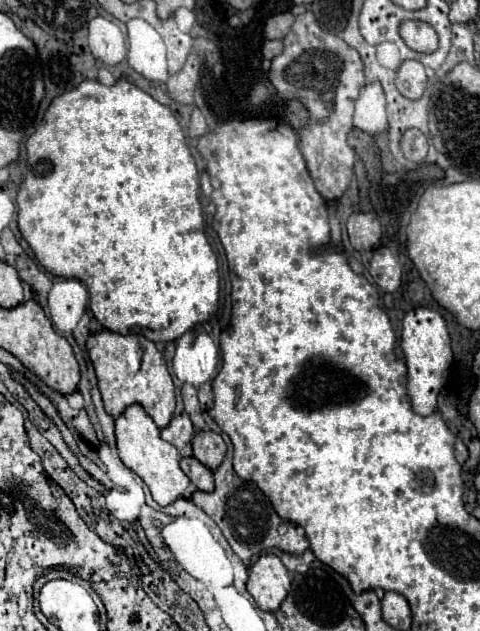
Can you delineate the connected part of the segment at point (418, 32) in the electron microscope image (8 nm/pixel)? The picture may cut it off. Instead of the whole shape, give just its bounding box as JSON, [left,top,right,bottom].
[399,20,437,52]

